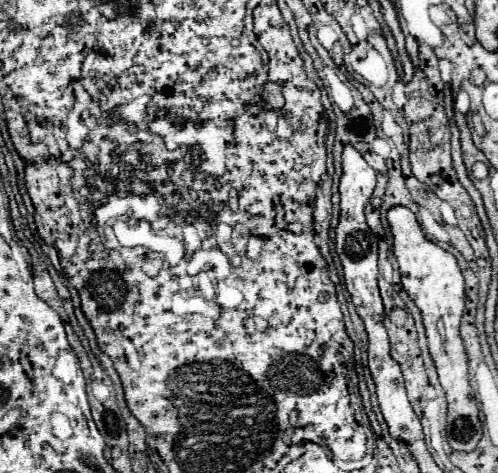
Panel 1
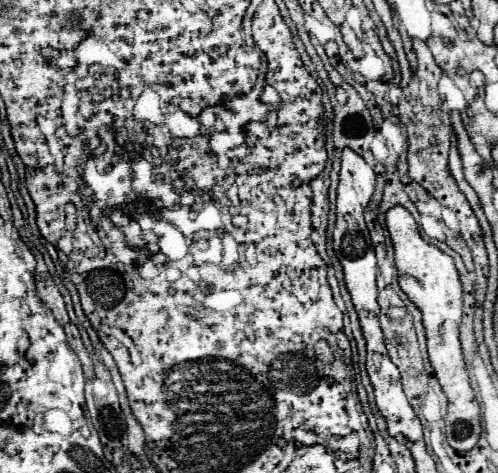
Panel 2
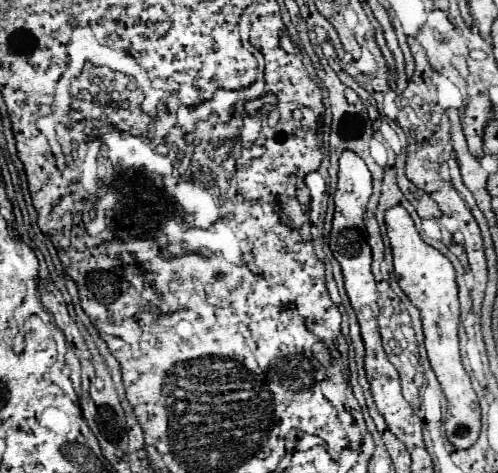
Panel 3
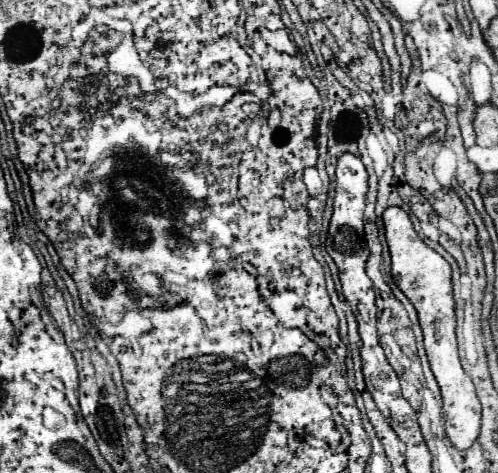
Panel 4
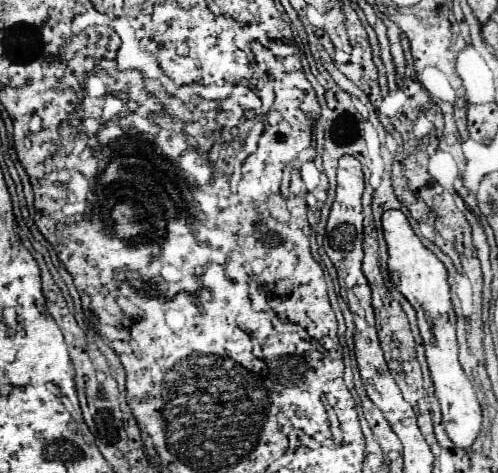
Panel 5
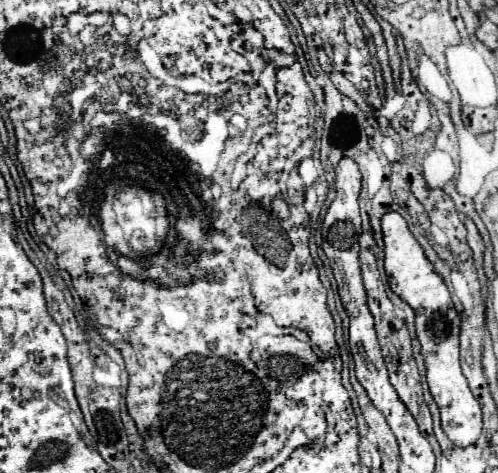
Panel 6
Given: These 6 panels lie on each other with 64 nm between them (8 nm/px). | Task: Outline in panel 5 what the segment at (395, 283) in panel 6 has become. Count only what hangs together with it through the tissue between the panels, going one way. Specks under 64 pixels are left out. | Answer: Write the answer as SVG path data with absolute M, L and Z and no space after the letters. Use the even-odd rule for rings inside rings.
M386 210L382 214L382 230L388 244L388 270L392 284L406 296L406 300L414 306L418 314L418 328L426 348L426 360L432 374L432 382L436 388L436 398L442 406L442 418L448 438L458 448L468 448L474 444L480 426L482 426L482 410L480 402L474 394L472 382L466 378L460 362L458 362L458 342L456 342L456 314L450 300L448 286L448 270L430 252L420 238L414 234L406 214L402 210Z

